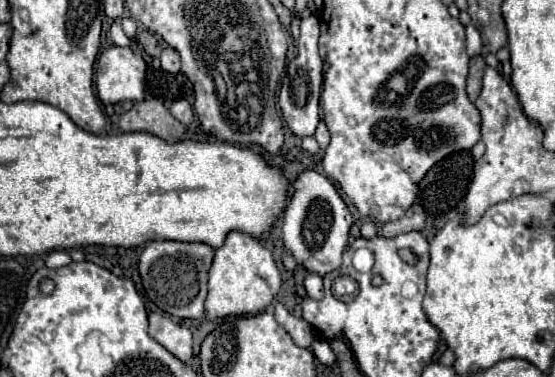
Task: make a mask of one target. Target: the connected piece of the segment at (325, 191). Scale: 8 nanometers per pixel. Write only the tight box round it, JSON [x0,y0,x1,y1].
[282,170,352,276]

